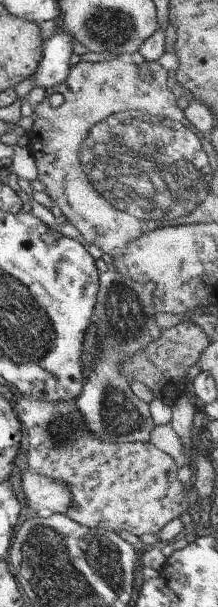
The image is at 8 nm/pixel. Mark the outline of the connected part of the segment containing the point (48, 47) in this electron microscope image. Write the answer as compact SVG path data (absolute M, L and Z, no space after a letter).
M59 29L42 45L40 63L32 75L33 87L51 89L63 83L70 72L69 58L74 39L65 30Z

